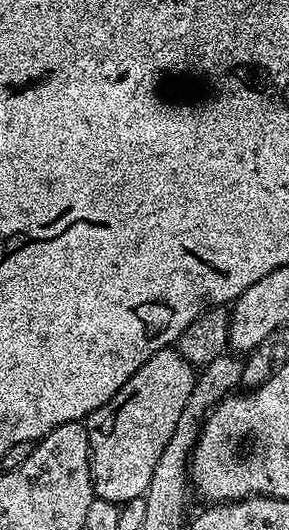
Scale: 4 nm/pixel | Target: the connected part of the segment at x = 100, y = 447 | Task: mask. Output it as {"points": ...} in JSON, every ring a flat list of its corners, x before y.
{"points":[[175,348,159,350,122,384,122,388,102,408,83,419,88,433,88,463,92,473,92,492,95,497,123,504,144,496,154,474,154,466,162,457,163,449,174,432,175,424,190,398,198,375,197,367,191,366]]}

